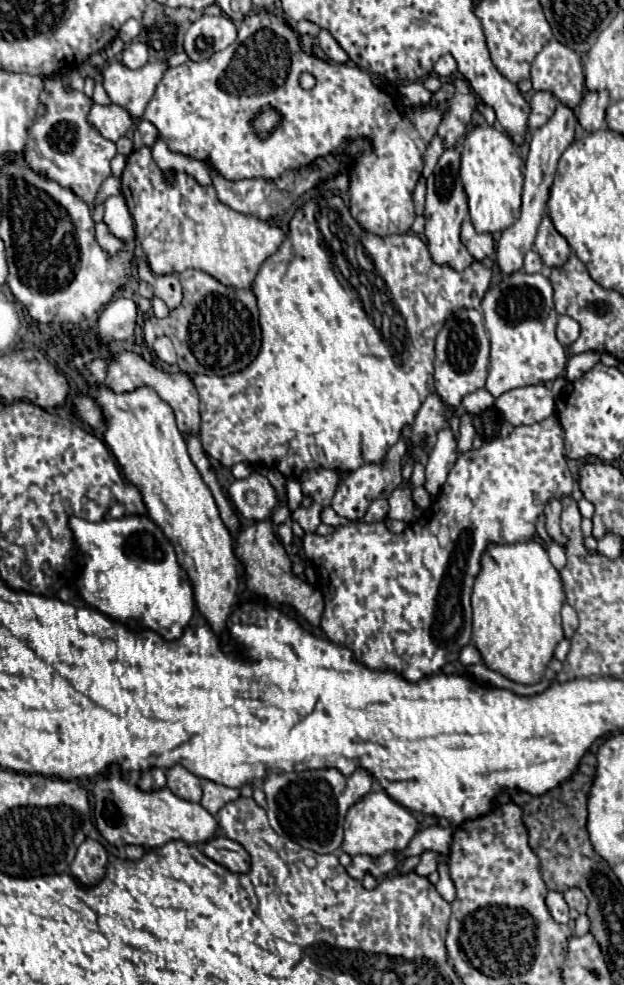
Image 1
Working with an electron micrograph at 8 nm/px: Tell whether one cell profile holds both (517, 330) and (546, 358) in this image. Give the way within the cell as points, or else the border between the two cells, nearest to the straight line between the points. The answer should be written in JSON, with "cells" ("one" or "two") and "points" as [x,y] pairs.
{"cells":"one","points":[[523,330],[532,347]]}

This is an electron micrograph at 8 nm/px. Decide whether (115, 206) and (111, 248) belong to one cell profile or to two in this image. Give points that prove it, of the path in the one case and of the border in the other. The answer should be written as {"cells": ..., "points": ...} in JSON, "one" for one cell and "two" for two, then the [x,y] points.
{"cells":"two","points":[[103,221],[107,224],[109,232],[117,240],[121,240],[122,243]]}

